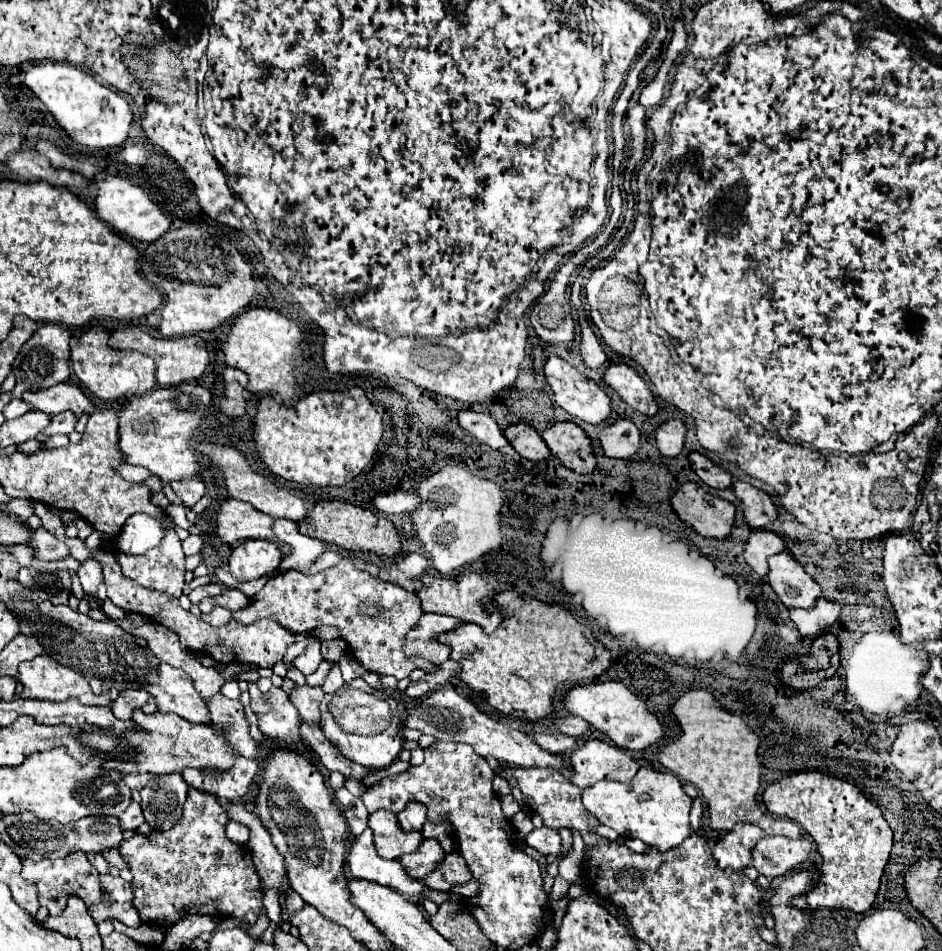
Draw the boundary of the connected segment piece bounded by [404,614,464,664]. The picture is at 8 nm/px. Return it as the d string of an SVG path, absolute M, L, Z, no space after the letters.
M424 614L418 626L410 630L406 636L406 644L404 644L406 656L420 654L422 658L434 664L442 664L450 660L450 646L438 642L438 636L456 630L456 626L462 624L464 622L460 622L460 618L448 618L444 614Z

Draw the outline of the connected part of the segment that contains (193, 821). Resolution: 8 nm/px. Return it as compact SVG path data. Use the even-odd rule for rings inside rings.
M190 788L188 798L184 804L182 820L166 830L166 832L152 832L150 836L134 834L134 838L124 840L120 846L122 858L130 864L130 872L134 876L132 890L134 890L134 906L140 912L142 922L156 924L164 932L168 932L178 920L188 914L200 916L236 916L254 922L260 912L262 904L262 886L256 874L252 854L248 848L234 844L226 838L224 830L228 824L226 812L222 812L226 804L220 804L212 794L204 794L202 790Z

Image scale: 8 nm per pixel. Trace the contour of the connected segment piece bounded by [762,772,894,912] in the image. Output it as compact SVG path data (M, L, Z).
M796 772L790 776L784 776L782 780L770 784L764 790L764 804L766 808L776 814L790 818L798 822L816 842L820 856L824 858L822 862L822 878L814 890L808 894L796 898L794 906L802 910L814 910L814 908L836 908L836 910L852 910L852 912L866 912L876 898L878 884L884 872L884 866L888 864L890 850L892 850L892 828L882 816L882 810L876 808L856 784L850 784L848 780L828 776L822 772Z

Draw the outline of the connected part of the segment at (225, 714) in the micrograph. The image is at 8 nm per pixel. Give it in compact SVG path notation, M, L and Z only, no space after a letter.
M216 694L214 698L206 700L212 716L212 724L216 730L224 730L228 734L232 750L244 758L254 758L258 752L258 742L250 736L250 724L246 720L244 708L240 700L228 700L222 694Z

